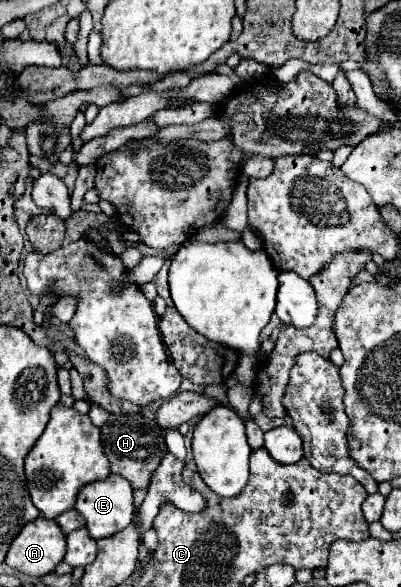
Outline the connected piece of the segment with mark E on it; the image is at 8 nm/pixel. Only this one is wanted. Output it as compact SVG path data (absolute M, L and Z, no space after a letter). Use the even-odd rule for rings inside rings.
M110 474L106 480L100 480L100 482L94 482L82 488L82 492L78 492L78 500L74 508L86 518L86 528L92 538L98 540L98 538L112 536L132 522L132 516L134 516L132 488L122 476Z

